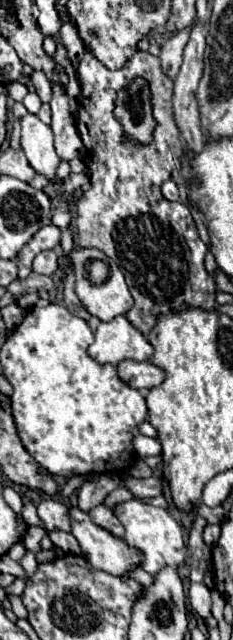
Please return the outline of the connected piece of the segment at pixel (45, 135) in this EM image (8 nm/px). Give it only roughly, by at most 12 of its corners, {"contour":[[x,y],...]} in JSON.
{"contour":[[37,114],[21,118],[21,146],[37,174],[55,178],[53,132]]}

